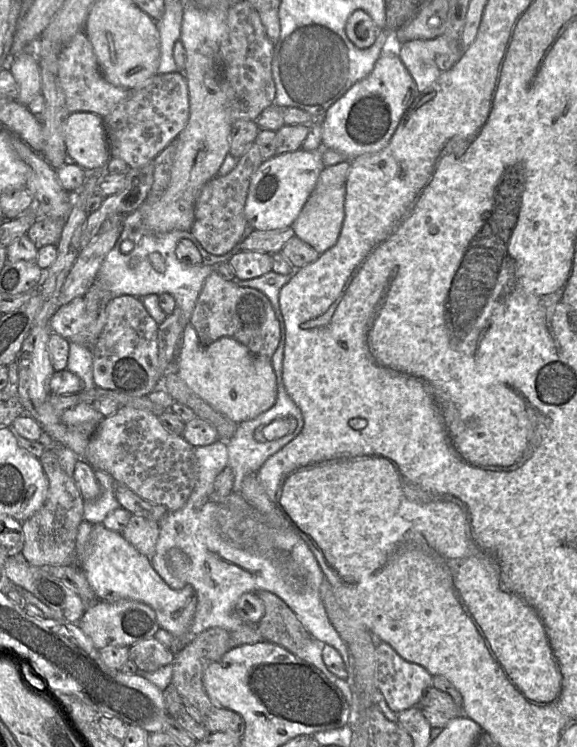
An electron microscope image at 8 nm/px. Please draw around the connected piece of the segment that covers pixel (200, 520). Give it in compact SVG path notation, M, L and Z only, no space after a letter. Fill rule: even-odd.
M219 440L204 447L196 447L194 453L197 460L196 485L183 508L168 511L166 516L158 522L160 533L156 551L149 558L152 567L169 587L180 590L190 585L197 595L197 607L190 629L182 637L174 637L175 656L205 630L224 628L231 632L245 625L246 623L237 615L235 606L241 595L253 593L262 600L265 608L263 617L256 624L264 641L279 645L294 654L297 648L304 646L308 638L312 637L335 648L342 656L348 672L348 666L350 666L348 649L327 616L321 599L321 589L325 593L326 582L306 542L291 532L291 528L274 526L267 517L249 505L240 492L234 491L221 501L211 500L216 478L229 465L228 446L225 440ZM171 548L181 550L188 557L188 570L182 576L178 576L179 578L172 574L165 561L165 553Z

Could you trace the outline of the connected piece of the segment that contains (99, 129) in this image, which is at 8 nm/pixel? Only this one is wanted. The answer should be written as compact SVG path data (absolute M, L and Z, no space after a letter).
M91 112L71 113L63 125L67 159L84 170L92 170L106 166L108 174L126 174L129 170L125 161L111 157L104 119Z

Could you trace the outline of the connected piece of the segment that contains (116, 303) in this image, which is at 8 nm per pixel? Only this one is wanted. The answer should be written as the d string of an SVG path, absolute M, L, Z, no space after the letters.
M118 296L106 308L104 330L94 350L93 381L100 389L130 396L148 396L160 381L159 324L139 298Z

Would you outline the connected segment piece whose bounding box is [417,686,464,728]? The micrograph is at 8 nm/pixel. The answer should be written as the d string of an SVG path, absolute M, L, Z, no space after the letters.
M432 686L425 690L417 707L434 728L444 728L452 719L464 716L461 707L448 694Z

